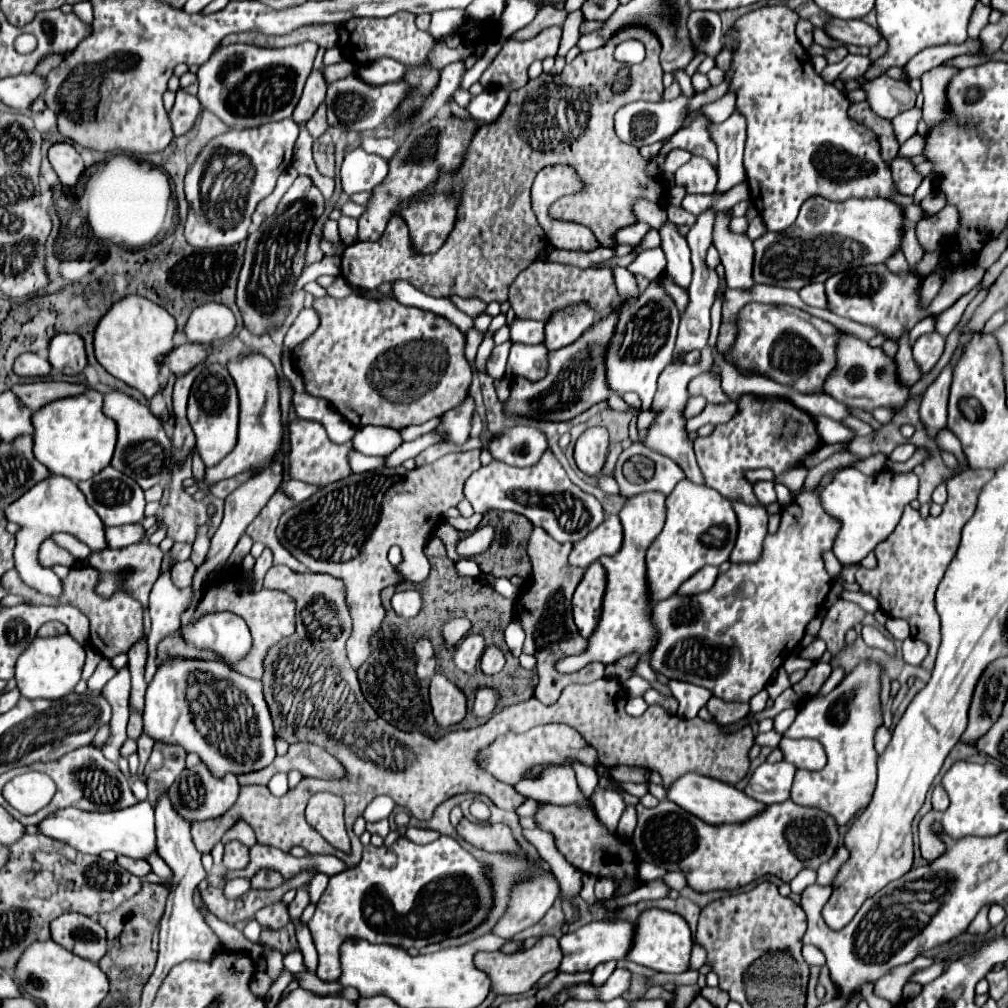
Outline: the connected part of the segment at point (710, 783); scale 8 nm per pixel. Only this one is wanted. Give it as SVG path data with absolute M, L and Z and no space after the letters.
M688 773L680 777L678 781L674 781L668 787L668 799L680 805L682 809L686 809L688 813L700 817L706 823L744 823L766 809L766 805L762 805L760 801L754 801L752 797L748 797L744 791L736 789L734 785L726 785L718 779L694 775L694 773Z

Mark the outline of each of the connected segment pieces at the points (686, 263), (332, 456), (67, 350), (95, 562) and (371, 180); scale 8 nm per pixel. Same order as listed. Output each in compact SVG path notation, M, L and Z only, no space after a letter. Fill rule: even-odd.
M666 221L660 227L662 237L662 251L666 255L666 273L680 285L688 287L692 279L692 263L690 263L690 249L686 237L678 231L678 227L670 221Z
M296 419L290 423L290 477L314 485L328 485L332 481L344 479L350 475L350 465L346 461L348 451L352 449L352 443L336 445L328 439L326 431L322 431L322 425L316 421L306 421L306 419Z
M60 333L50 341L50 363L66 375L78 375L88 365L84 339L74 333Z
M142 541L140 545L130 545L130 547L124 547L124 549L106 549L104 553L92 553L84 563L90 565L90 567L94 567L94 569L100 569L100 571L102 571L102 583L100 583L100 587L96 587L96 591L98 591L100 595L106 595L106 597L108 597L108 595L112 595L116 589L124 587L128 593L132 593L132 595L146 607L146 605L148 605L148 593L150 593L154 581L156 581L158 575L160 575L162 551L160 551L160 547L150 545L148 541ZM122 569L132 569L132 575L124 581L124 585L120 585L120 583L118 583L118 577L116 577Z
M362 147L348 151L340 169L342 189L346 195L372 191L386 179L386 175L388 161L380 155L366 153Z

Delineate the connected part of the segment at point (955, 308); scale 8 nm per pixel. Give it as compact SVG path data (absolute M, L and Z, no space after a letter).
M978 283L972 291L968 291L966 295L962 295L952 307L948 307L944 313L940 313L940 321L936 321L936 331L944 337L948 337L948 333L954 329L954 325L960 321L964 309L968 307L968 303L978 295L978 291L982 289L982 283Z

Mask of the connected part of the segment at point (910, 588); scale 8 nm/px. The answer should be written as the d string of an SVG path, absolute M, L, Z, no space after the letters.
M966 469L960 475L952 477L948 481L948 501L944 503L938 517L922 517L918 509L906 505L896 529L874 549L878 565L874 569L858 567L856 571L856 581L860 583L862 591L876 597L880 601L880 609L888 617L906 619L910 623L912 637L930 645L930 653L922 661L922 667L926 671L934 669L936 653L940 647L940 617L934 609L934 591L940 583L940 577L944 575L944 569L948 567L948 561L958 549L962 527L976 511L976 501L982 487L992 477L994 471L990 469Z

